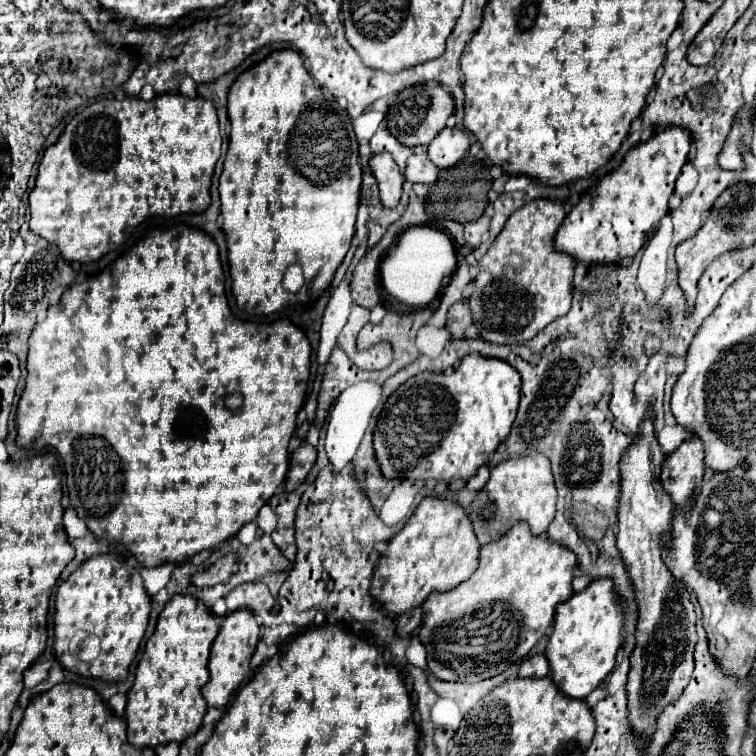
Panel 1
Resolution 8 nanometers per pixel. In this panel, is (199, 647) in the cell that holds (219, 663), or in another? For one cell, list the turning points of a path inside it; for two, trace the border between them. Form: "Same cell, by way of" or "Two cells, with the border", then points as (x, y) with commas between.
Two cells, with the border (207, 708), (207, 701), (204, 699), (201, 690), (210, 680), (208, 663), (212, 643), (219, 633), (219, 626)

